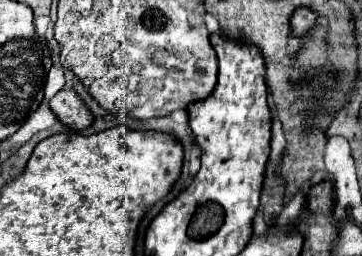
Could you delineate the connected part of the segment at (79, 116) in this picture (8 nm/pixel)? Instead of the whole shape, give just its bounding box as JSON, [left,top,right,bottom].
[49,89,93,131]

